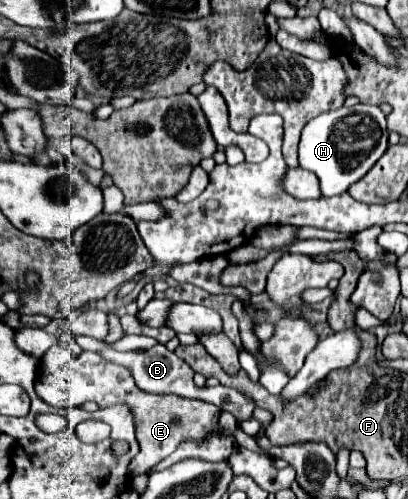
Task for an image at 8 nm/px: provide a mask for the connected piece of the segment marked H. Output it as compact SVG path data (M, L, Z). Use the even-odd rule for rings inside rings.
M358 103L354 107L340 107L314 117L306 129L302 129L300 139L300 167L316 173L320 179L320 189L324 197L332 197L348 191L352 183L362 179L374 163L388 149L388 129L386 115L380 107Z

